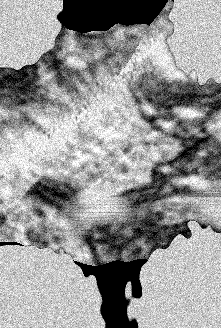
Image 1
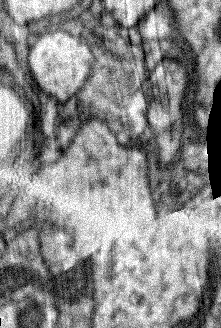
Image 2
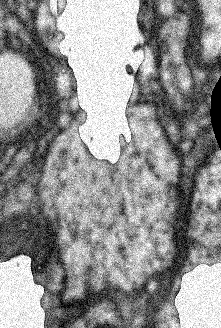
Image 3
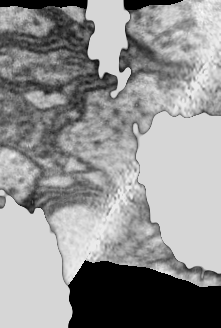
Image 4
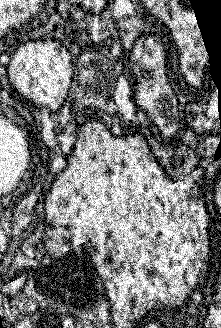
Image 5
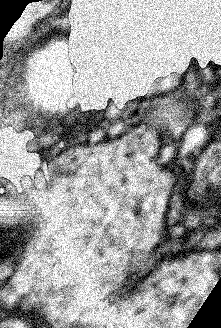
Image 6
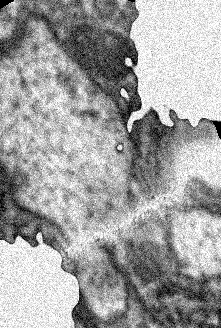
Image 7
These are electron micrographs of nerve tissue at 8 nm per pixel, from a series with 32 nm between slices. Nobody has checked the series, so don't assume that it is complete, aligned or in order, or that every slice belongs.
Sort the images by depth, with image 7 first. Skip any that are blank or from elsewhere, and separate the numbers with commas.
7, 2, 5, 4, 1, 6, 3

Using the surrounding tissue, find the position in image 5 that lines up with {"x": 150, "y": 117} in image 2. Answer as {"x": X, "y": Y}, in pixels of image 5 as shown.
{"x": 138, "y": 100}

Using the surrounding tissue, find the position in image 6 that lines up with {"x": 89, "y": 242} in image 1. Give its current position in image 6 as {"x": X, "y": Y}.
{"x": 194, "y": 252}

